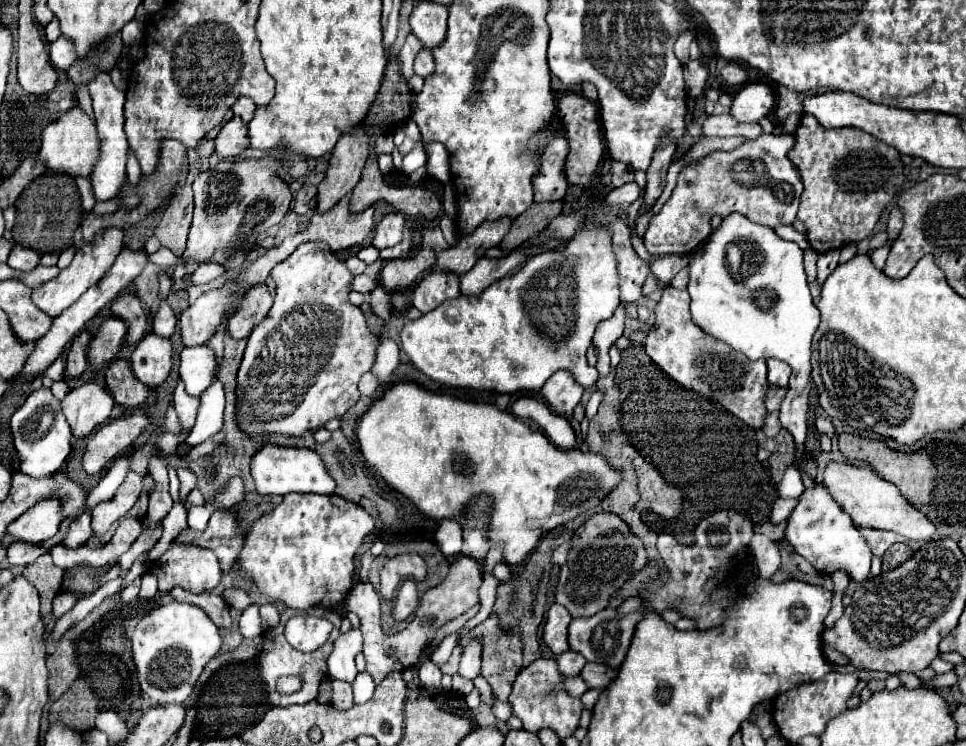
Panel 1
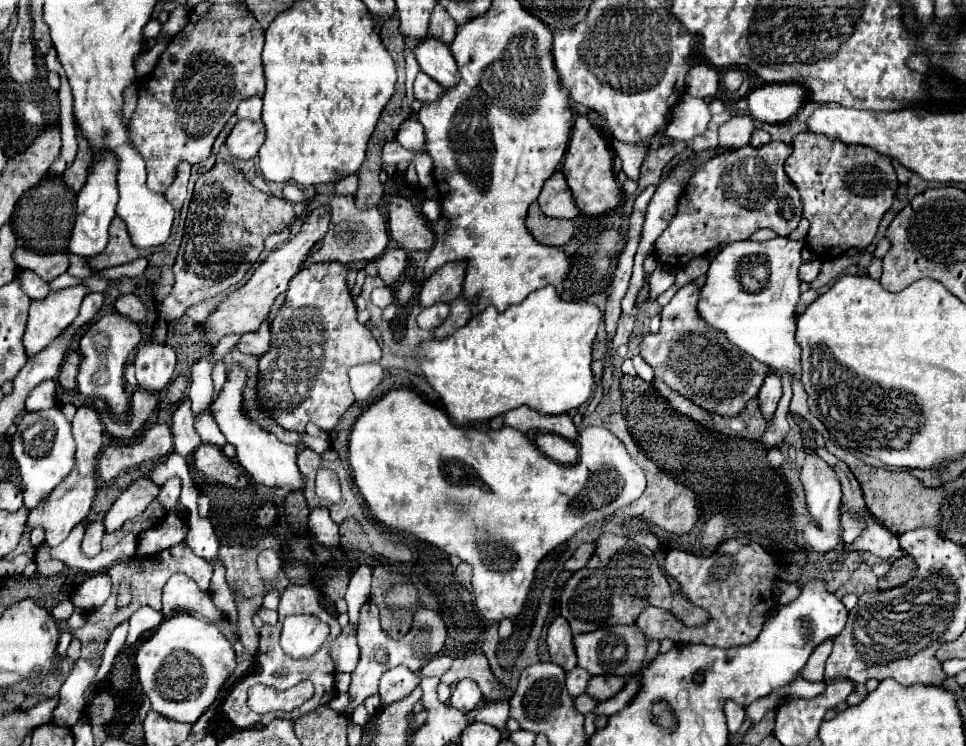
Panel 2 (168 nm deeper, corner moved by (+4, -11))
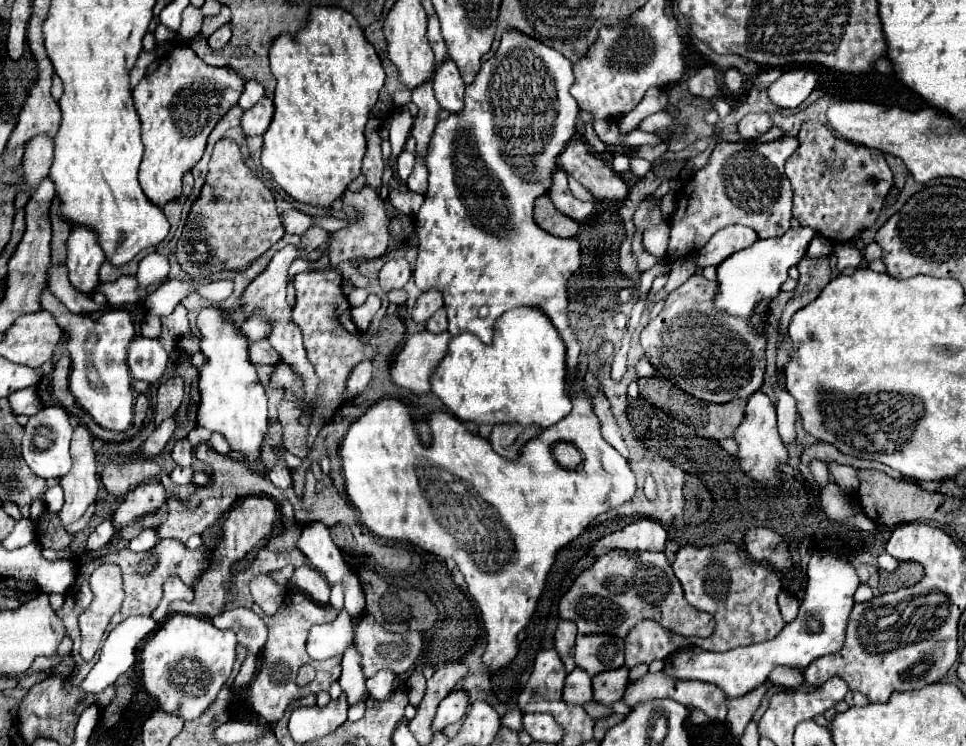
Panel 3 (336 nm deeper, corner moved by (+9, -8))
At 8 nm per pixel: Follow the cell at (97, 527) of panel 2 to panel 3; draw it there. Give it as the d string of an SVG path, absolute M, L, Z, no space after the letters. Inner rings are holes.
M103 521L101 525L97 525L97 529L89 535L87 539L87 549L89 551L97 551L101 547L105 547L115 535L115 527L111 525L111 521Z

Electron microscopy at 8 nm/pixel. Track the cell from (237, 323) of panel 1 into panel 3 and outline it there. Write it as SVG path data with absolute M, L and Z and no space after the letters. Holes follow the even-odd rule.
M267 339L251 343L249 355L251 355L253 363L261 363L261 365L277 365L279 363L279 353L271 347L271 343Z

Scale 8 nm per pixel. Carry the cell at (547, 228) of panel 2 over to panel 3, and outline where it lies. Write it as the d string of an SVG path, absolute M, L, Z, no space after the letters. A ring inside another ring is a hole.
M547 195L535 201L535 223L555 237L573 237L579 229L577 221L563 215Z

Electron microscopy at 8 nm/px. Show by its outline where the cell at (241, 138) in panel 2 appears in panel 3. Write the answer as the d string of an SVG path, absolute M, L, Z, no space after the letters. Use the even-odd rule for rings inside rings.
M265 95L265 99L261 99L259 103L255 103L255 107L251 107L249 111L243 113L243 121L241 121L241 129L245 135L263 135L273 119L273 95Z

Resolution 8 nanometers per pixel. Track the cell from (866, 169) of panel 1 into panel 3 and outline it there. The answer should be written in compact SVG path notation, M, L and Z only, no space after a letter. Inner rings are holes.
M819 121L803 123L797 139L801 145L785 165L795 193L793 217L833 243L855 239L877 221L885 195L893 187L893 173L883 153L843 141Z

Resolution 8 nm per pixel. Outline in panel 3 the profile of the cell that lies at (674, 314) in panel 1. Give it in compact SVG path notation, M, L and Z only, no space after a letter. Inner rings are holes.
M693 275L679 289L669 293L663 311L641 331L641 345L647 359L661 377L683 379L683 391L697 399L709 403L727 403L731 399L747 399L763 385L767 341L761 335L759 327L753 329L749 323L743 323L743 319L731 319L731 315L715 311L715 291L719 291L719 285L715 281L707 281L703 275Z

